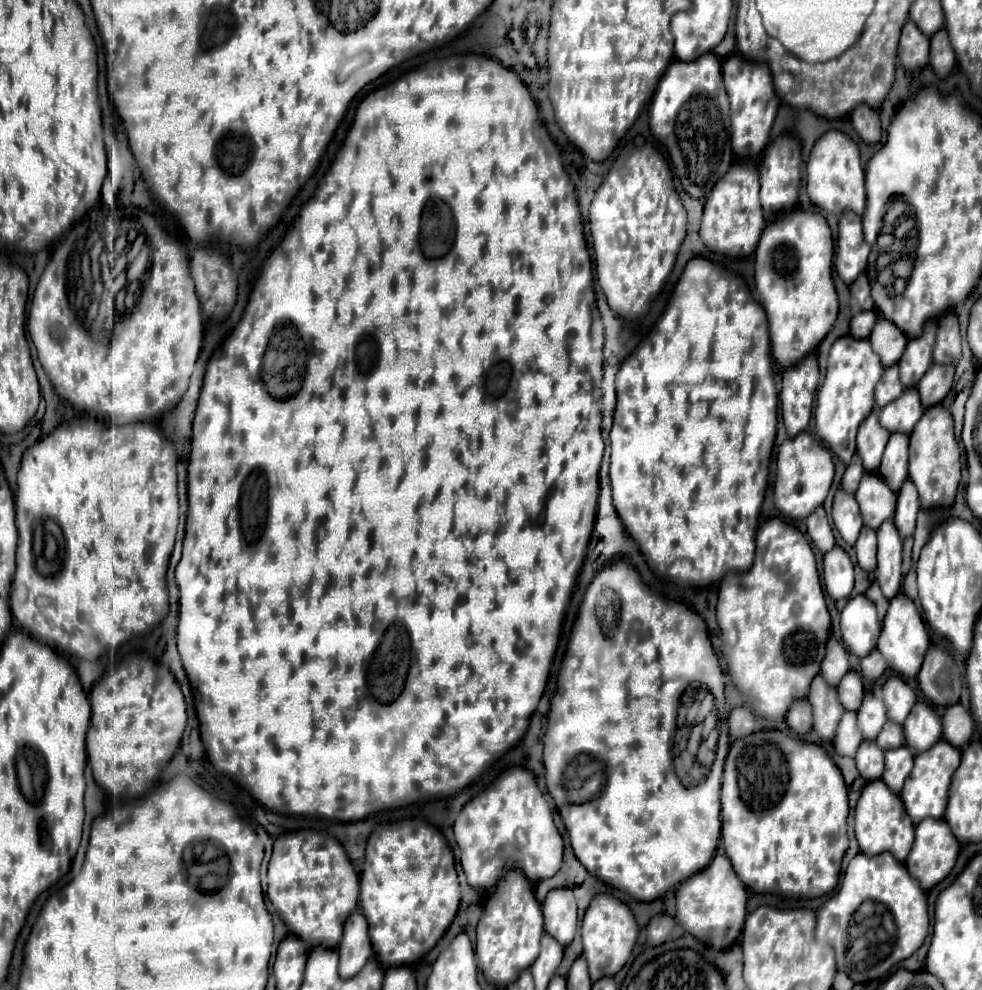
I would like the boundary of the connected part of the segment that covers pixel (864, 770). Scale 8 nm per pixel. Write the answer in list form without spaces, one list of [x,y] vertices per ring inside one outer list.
[[[862,742],[862,748],[856,752],[856,768],[866,782],[880,780],[884,772],[884,752],[876,742]]]

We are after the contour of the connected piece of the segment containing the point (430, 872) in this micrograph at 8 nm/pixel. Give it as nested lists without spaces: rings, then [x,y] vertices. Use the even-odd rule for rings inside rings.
[[[420,818],[378,826],[368,838],[364,872],[360,876],[360,910],[370,926],[374,952],[384,968],[410,966],[428,954],[442,934],[450,928],[460,902],[460,884],[454,868],[454,856],[446,838]]]

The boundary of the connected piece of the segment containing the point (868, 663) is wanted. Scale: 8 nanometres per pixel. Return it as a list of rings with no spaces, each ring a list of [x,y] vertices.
[[[878,650],[870,652],[870,656],[864,656],[862,662],[860,662],[860,666],[862,666],[862,676],[868,682],[876,682],[884,674],[884,670],[886,670],[884,656]]]

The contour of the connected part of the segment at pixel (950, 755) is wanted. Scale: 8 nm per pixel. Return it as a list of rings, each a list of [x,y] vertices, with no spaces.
[[[940,740],[930,748],[930,752],[922,752],[922,756],[916,756],[914,768],[910,776],[906,778],[906,784],[900,792],[900,798],[904,802],[904,808],[914,824],[918,824],[924,818],[944,818],[944,810],[948,806],[948,788],[952,774],[956,772],[960,764],[960,752],[956,748],[950,748],[946,740]]]

